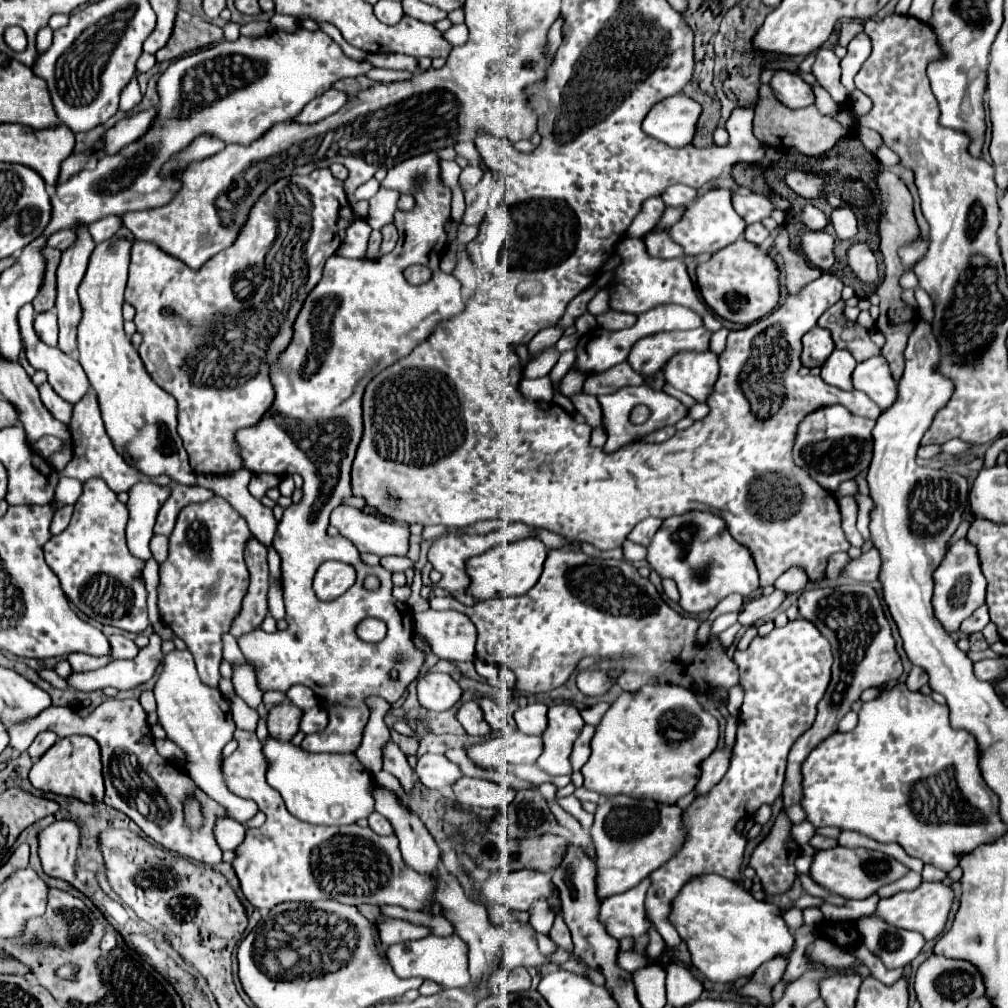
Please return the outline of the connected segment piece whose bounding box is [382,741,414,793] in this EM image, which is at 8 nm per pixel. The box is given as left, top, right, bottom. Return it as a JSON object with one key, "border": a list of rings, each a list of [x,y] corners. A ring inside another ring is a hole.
{"border":[[[388,741],[384,747],[382,747],[382,763],[384,763],[384,771],[396,775],[404,787],[404,791],[412,791],[414,787],[414,771],[410,769],[408,761],[406,761],[406,755],[400,751],[400,747],[394,743],[394,741]]]}

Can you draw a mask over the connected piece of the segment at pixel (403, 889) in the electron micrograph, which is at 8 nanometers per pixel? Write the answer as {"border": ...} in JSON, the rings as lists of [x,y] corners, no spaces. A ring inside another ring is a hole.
{"border":[[[236,729],[234,739],[238,741],[238,749],[224,759],[222,763],[222,773],[226,773],[226,785],[230,785],[230,791],[238,797],[252,799],[256,801],[258,809],[266,815],[266,821],[258,829],[246,831],[246,839],[242,845],[236,847],[238,857],[234,859],[234,871],[240,879],[242,891],[246,899],[258,907],[258,909],[272,909],[274,905],[282,901],[320,901],[320,899],[332,899],[348,905],[400,905],[412,911],[428,911],[430,905],[438,905],[442,909],[442,917],[446,917],[454,925],[455,933],[468,945],[469,973],[472,982],[478,982],[486,973],[493,973],[498,970],[500,947],[506,941],[506,931],[492,925],[488,921],[488,911],[486,907],[474,905],[468,901],[464,895],[464,889],[460,881],[448,873],[440,871],[438,875],[428,875],[428,873],[418,873],[412,871],[404,861],[402,853],[398,849],[398,839],[394,835],[382,837],[374,833],[370,827],[360,827],[356,823],[346,825],[346,827],[324,827],[324,825],[310,825],[294,815],[288,813],[284,807],[282,797],[266,783],[266,759],[262,755],[262,745],[256,737],[256,733]]]}

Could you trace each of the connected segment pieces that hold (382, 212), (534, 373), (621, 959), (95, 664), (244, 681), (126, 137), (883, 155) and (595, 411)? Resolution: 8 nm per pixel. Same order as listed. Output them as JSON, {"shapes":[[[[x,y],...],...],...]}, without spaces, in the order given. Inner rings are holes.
{"shapes":[[[[380,187],[380,191],[370,199],[370,213],[368,213],[368,225],[372,229],[382,229],[384,225],[392,223],[396,213],[396,201],[398,193],[386,187]]],[[[554,347],[542,351],[540,355],[536,355],[526,367],[524,367],[524,377],[526,379],[536,379],[536,377],[546,377],[550,373],[550,369],[554,367],[554,363],[558,361],[558,351]]],[[[628,951],[628,953],[618,953],[618,963],[620,963],[622,969],[626,969],[626,971],[632,973],[632,971],[644,967],[648,963],[648,959],[644,955],[640,955],[640,953]]],[[[72,653],[68,655],[68,661],[72,665],[74,671],[94,671],[94,669],[100,669],[102,665],[108,665],[110,663],[110,655],[108,657],[94,657],[94,655],[86,655],[86,653]]],[[[244,661],[242,665],[232,665],[232,685],[238,697],[246,701],[248,707],[256,709],[262,703],[264,691],[258,689],[258,679],[256,679],[256,665],[250,661]]],[[[148,109],[148,111],[142,111],[142,113],[130,115],[128,119],[120,119],[102,137],[102,149],[104,149],[104,153],[116,153],[124,145],[128,145],[128,143],[136,141],[138,137],[142,137],[148,131],[154,115],[156,115],[156,109]]],[[[880,145],[880,147],[876,149],[876,157],[878,157],[878,161],[880,161],[882,165],[896,165],[896,163],[898,163],[898,157],[896,157],[894,153],[890,153],[890,149],[886,149],[884,145]]],[[[580,393],[580,395],[574,395],[574,397],[572,397],[572,403],[574,403],[576,411],[586,417],[586,423],[588,423],[592,429],[602,427],[602,409],[600,409],[596,397],[586,395],[586,393]]]]}

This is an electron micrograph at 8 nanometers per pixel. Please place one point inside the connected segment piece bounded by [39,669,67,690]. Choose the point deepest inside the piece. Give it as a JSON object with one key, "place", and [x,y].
{"place":[51,676]}

